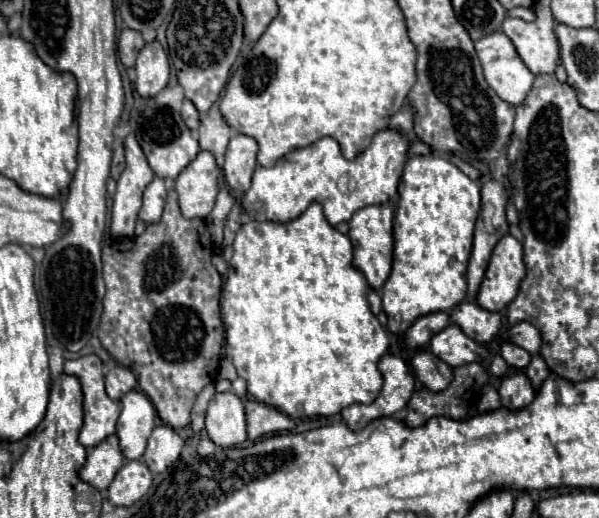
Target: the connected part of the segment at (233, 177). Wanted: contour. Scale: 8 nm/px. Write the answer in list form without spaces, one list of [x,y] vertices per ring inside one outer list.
[[[234,134],[230,138],[224,162],[224,178],[234,192],[248,192],[252,174],[256,168],[258,142],[246,134]]]

